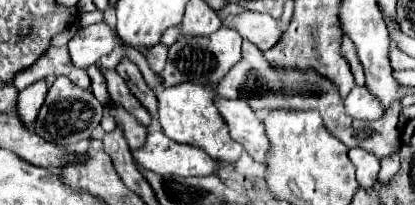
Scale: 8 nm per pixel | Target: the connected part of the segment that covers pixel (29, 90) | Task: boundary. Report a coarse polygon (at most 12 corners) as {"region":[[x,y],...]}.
{"region":[[39,80],[19,92],[17,116],[33,130],[39,108],[49,90]]}

